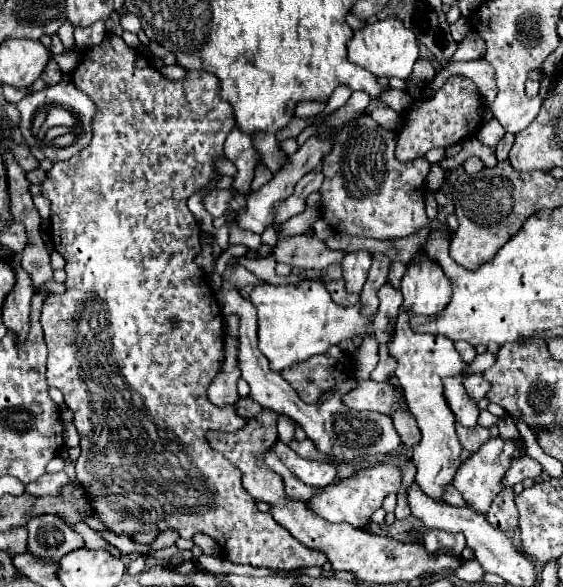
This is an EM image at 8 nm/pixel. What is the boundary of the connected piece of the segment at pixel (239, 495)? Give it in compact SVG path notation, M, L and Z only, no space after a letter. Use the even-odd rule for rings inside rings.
M109 33L101 45L89 49L83 57L83 65L79 65L71 73L71 81L87 93L95 105L97 115L93 117L93 139L91 143L75 157L67 161L57 161L53 169L47 173L47 179L41 183L41 193L51 201L51 237L55 249L65 257L67 265L67 291L63 295L49 295L43 305L41 313L41 325L45 333L45 343L49 349L49 361L47 361L47 383L57 387L67 407L73 411L73 423L81 437L81 455L75 463L77 479L75 483L81 483L85 487L85 495L89 495L89 503L93 503L93 513L99 517L99 521L117 535L133 535L133 533L163 533L167 529L175 529L183 539L193 539L195 533L205 533L211 539L215 539L223 551L223 555L231 563L245 563L255 567L269 567L269 569L297 569L297 567L323 567L327 557L323 551L309 549L303 543L299 543L285 527L279 527L271 513L261 513L257 509L257 501L245 491L241 483L241 471L233 467L225 457L219 457L217 451L209 447L209 441L205 439L207 431L237 431L245 427L247 419L241 417L235 409L235 405L217 407L207 399L207 387L211 385L213 377L217 375L225 355L223 355L223 343L225 343L225 331L223 331L223 315L217 305L217 299L213 291L207 285L205 279L205 291L203 291L203 271L195 265L195 257L201 251L201 229L195 223L195 217L187 209L187 199L203 189L209 179L215 177L215 157L223 153L223 141L227 133L235 127L233 123L233 107L221 99L219 87L215 75L209 75L207 71L189 71L183 81L171 81L163 77L155 67L151 67L149 59L139 53L137 49L131 49L125 45L125 41L119 35ZM171 319L179 319L177 327L171 327Z

